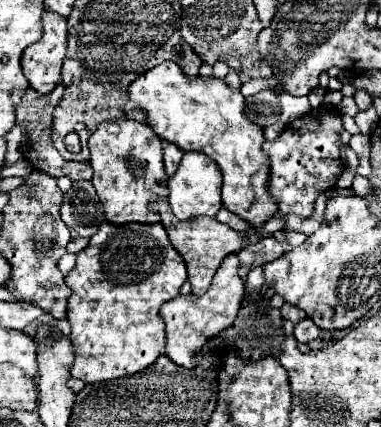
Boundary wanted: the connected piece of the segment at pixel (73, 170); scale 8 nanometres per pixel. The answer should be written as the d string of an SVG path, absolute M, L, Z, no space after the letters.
M58 85L48 95L40 95L34 89L26 89L20 105L16 107L16 121L18 121L18 125L22 127L22 133L24 133L24 137L20 141L20 151L22 151L24 159L28 163L32 163L32 167L36 167L38 171L46 171L52 177L66 175L72 181L76 181L76 179L88 179L90 181L92 179L90 165L88 163L76 163L76 161L64 161L62 155L52 145L52 139L50 139L50 133L52 133L52 111L58 105L58 101L62 99L62 93L64 93L64 85Z

